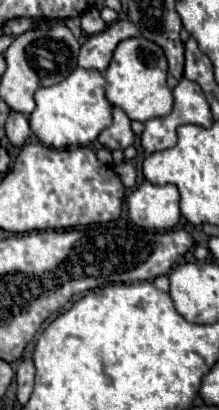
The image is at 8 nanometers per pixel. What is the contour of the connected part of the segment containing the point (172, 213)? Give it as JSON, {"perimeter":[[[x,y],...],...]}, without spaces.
{"perimeter":[[[144,181],[128,199],[128,217],[146,229],[172,229],[180,219],[178,189],[174,185],[152,185]]]}

